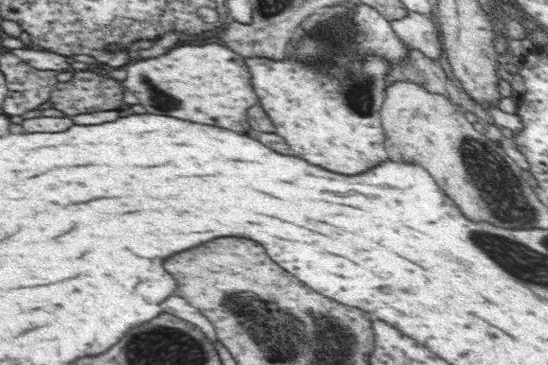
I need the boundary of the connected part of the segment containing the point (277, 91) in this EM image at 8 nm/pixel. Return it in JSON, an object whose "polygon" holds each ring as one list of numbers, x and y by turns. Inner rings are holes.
{"polygon":[[340,55,332,71,320,71,292,59,246,59,246,63,259,104,296,157,340,175,358,175,390,159,380,111,386,79,394,68,384,59,371,56,366,63,360,63,350,55]]}

